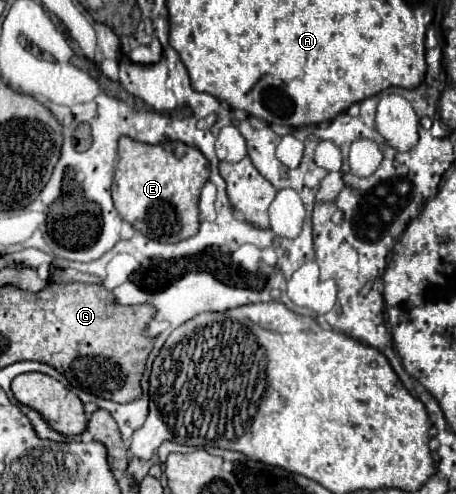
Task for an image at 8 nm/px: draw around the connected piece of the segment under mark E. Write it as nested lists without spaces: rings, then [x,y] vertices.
[[[119,139],[119,163],[113,179],[113,203],[119,215],[149,239],[177,243],[199,231],[199,195],[209,179],[209,161],[191,145],[167,141],[159,145]]]

